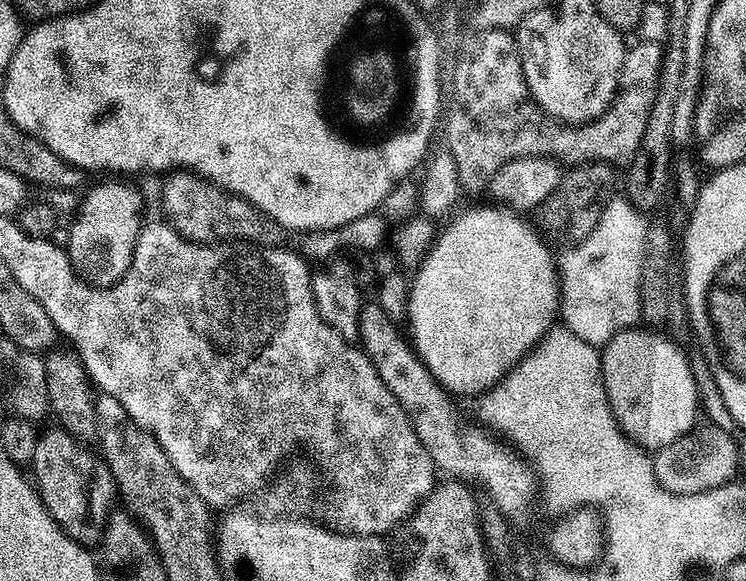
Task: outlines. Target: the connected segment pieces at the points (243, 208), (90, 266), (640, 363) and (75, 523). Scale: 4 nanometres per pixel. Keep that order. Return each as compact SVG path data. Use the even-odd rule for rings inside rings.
M183 170L173 171L163 177L164 185L160 188L160 204L164 207L163 219L172 225L179 236L185 236L187 240L193 240L196 244L215 244L217 242L243 242L245 244L259 244L261 246L276 246L281 243L282 229L274 218L262 214L250 202L246 202L240 196L227 192L225 188L204 180L194 172Z
M104 178L84 196L80 204L80 213L68 232L66 251L72 268L88 284L98 288L108 288L116 284L128 273L130 262L134 258L134 246L140 237L140 229L146 217L140 211L144 200L140 192L124 178Z
M648 326L624 328L602 345L600 353L602 382L606 386L610 410L620 429L645 450L659 450L670 446L670 442L682 438L697 427L696 415L700 416L702 412L689 357L684 357L683 350L660 332L662 331Z
M53 427L49 432L39 433L30 465L31 479L46 510L67 536L85 546L99 545L104 527L114 511L112 499L117 499L118 496L116 482L112 479L107 464L95 451L92 453L88 446L64 428Z

